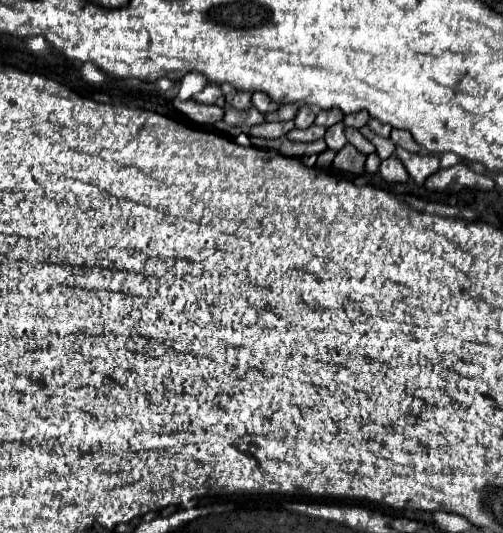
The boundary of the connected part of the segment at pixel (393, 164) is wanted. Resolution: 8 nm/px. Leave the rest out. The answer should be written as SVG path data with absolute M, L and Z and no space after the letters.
M395 154L387 160L381 160L379 172L381 172L383 180L387 180L387 182L407 182L407 178L409 178L407 170L399 162L399 158L395 158Z

